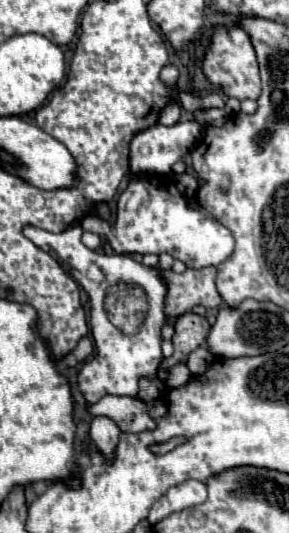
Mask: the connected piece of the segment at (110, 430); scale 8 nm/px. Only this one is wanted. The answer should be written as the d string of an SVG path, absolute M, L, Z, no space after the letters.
M94 417L92 429L90 429L90 439L92 439L96 451L106 459L106 463L110 463L114 459L118 437L120 437L120 429L112 419Z

